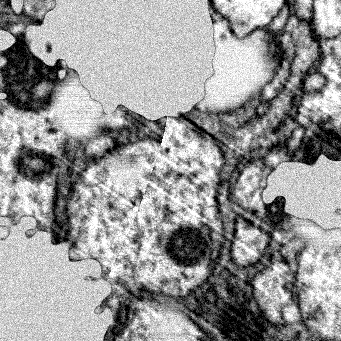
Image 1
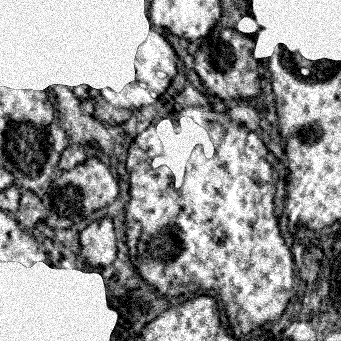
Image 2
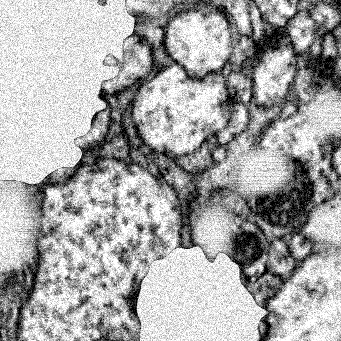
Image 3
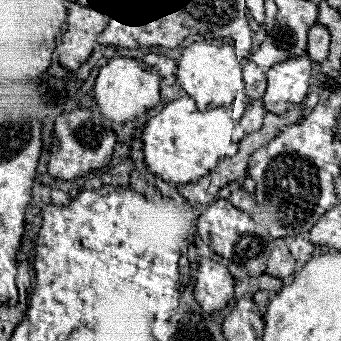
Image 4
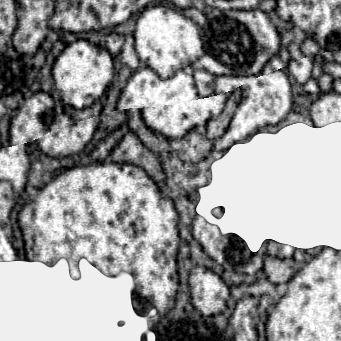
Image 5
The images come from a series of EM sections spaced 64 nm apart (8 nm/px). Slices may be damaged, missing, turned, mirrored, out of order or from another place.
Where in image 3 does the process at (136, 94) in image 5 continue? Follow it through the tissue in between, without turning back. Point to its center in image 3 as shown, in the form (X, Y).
(174, 114)

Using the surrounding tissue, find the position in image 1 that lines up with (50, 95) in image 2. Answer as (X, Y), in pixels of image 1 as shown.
(298, 97)

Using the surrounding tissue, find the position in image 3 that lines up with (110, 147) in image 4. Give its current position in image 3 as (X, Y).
(104, 121)

